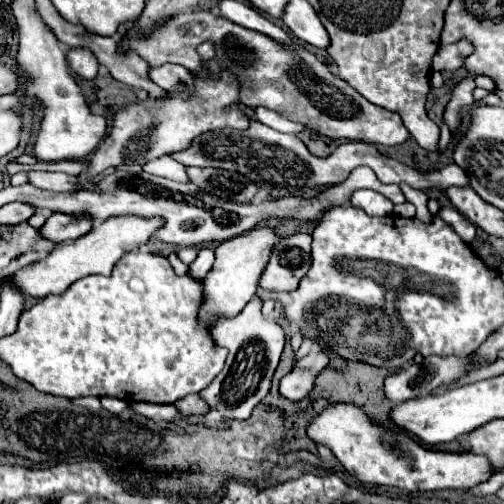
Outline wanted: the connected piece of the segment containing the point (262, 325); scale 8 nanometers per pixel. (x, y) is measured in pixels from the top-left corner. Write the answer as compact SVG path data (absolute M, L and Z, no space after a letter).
M254 296L240 314L218 318L212 326L212 336L218 346L228 348L228 358L224 370L206 386L206 390L200 392L200 396L210 404L210 408L218 410L224 420L246 420L270 390L272 374L286 344L286 332L274 320L262 316L262 300Z

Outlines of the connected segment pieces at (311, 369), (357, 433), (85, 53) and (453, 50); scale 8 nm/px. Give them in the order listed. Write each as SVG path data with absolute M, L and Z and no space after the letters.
M314 346L308 356L296 362L292 374L284 376L280 382L280 394L288 400L302 400L308 390L312 390L316 374L330 362L328 354L322 350L322 346Z
M348 402L332 404L328 406L328 410L316 414L316 418L308 424L306 432L314 442L328 446L334 452L334 456L342 462L342 466L364 484L396 486L408 492L444 488L468 490L476 484L486 482L496 472L492 470L488 458L480 454L426 448L408 432L398 432L376 424L358 406L352 406Z
M70 48L68 50L68 64L70 64L70 70L86 80L92 80L98 72L98 62L96 62L96 56L90 52L90 50L76 50L76 48Z
M468 40L440 46L440 50L434 56L432 68L434 70L458 70L464 66L464 58L468 58L468 54L472 54L472 42Z

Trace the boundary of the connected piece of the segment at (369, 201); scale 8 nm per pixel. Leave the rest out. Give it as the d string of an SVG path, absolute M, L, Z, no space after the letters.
M364 188L352 192L352 198L348 202L352 206L364 210L368 216L390 216L392 208L394 208L394 204L386 196L374 192L374 190L364 190Z

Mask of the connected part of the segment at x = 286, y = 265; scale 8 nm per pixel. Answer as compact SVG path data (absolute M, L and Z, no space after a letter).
M292 234L282 238L270 256L270 262L260 278L260 286L276 292L296 290L312 262L310 244L310 234Z

